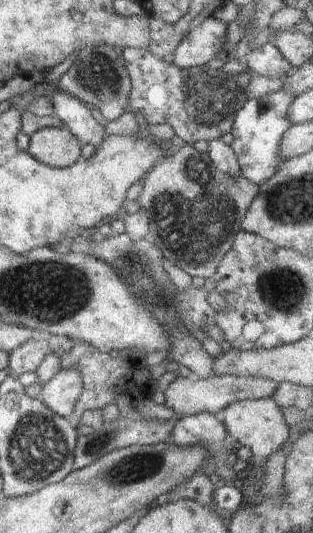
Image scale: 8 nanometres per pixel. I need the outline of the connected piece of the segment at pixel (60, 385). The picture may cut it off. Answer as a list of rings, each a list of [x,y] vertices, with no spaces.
[[[69,367],[42,385],[39,398],[53,413],[68,418],[73,415],[75,404],[81,392],[81,375],[77,367]]]

